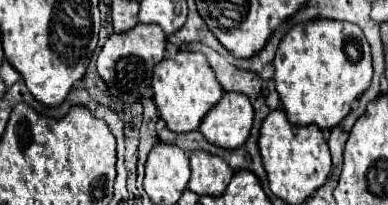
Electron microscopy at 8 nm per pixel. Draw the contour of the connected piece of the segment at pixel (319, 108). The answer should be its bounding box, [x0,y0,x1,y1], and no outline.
[275,20,371,130]

